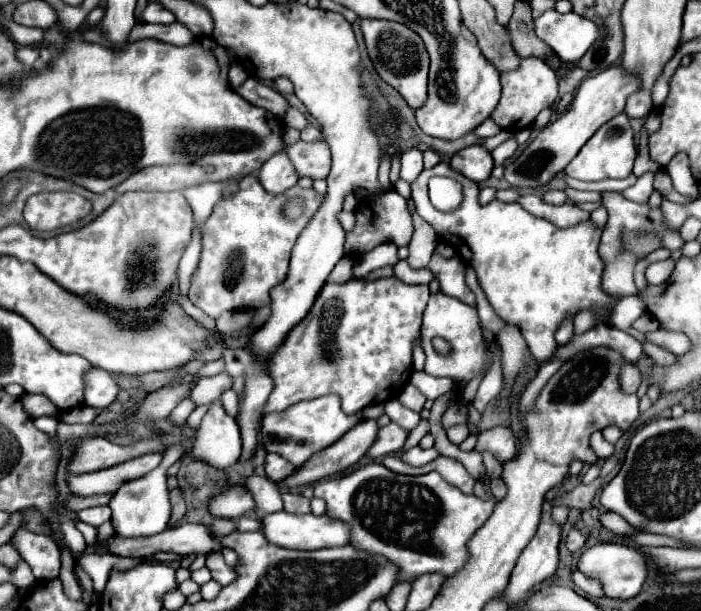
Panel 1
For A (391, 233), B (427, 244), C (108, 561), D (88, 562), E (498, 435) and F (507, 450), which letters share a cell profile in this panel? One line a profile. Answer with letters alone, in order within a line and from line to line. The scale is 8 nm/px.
A
B
C D
E F

